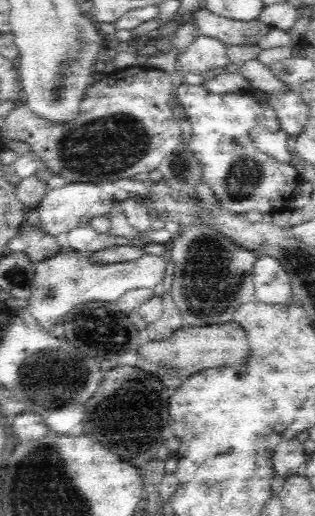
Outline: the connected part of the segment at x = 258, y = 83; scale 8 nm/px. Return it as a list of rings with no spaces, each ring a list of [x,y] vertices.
[[[258,58],[245,61],[237,67],[239,67],[239,74],[249,86],[253,86],[255,90],[260,90],[265,95],[276,95],[276,93],[282,93],[282,91],[290,89],[290,86],[286,86],[278,77],[274,77],[273,72],[258,61]]]

